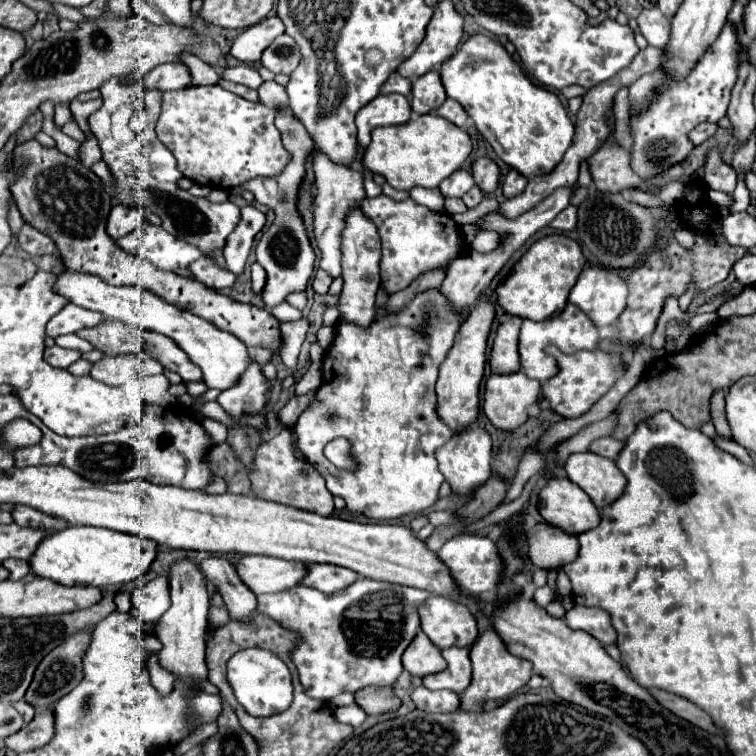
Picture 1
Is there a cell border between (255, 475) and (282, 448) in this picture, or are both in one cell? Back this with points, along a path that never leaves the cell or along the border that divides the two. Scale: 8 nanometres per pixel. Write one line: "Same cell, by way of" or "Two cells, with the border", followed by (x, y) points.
Same cell, by way of (263, 472), (287, 470)

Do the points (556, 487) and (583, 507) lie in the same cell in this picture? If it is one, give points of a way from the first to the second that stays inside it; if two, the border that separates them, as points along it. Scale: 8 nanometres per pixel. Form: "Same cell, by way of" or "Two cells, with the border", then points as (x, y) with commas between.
Same cell, by way of (575, 500), (582, 508)

